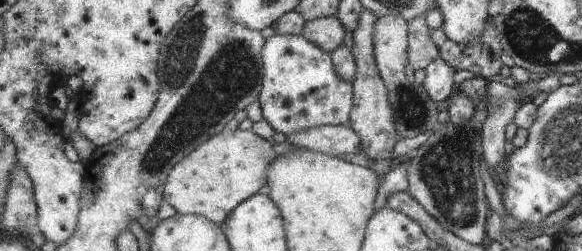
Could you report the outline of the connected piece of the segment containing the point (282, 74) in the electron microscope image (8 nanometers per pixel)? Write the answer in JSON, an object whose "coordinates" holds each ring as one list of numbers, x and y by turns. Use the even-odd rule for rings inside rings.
{"coordinates":[[275,33,266,41,263,48,263,63,265,77,260,95,260,105,263,119,267,120,279,133,286,137,317,126,347,126,351,112,354,109,353,82,344,80,334,66,334,60,329,52,310,42,305,36,281,35]]}

